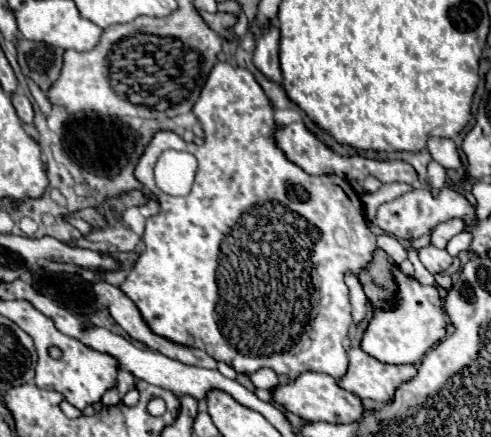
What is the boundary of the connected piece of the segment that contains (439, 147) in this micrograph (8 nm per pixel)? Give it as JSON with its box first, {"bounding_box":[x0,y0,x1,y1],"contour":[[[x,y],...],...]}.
{"bounding_box":[428,137,462,169],"contour":[[[430,137],[428,139],[428,151],[432,155],[434,161],[438,161],[442,167],[446,169],[458,169],[462,165],[456,145],[452,139],[444,139],[444,137]]]}

